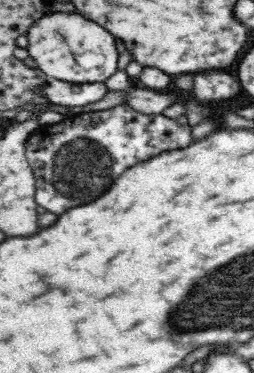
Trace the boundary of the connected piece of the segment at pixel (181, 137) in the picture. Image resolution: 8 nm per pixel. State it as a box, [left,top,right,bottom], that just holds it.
[25,103,193,215]

